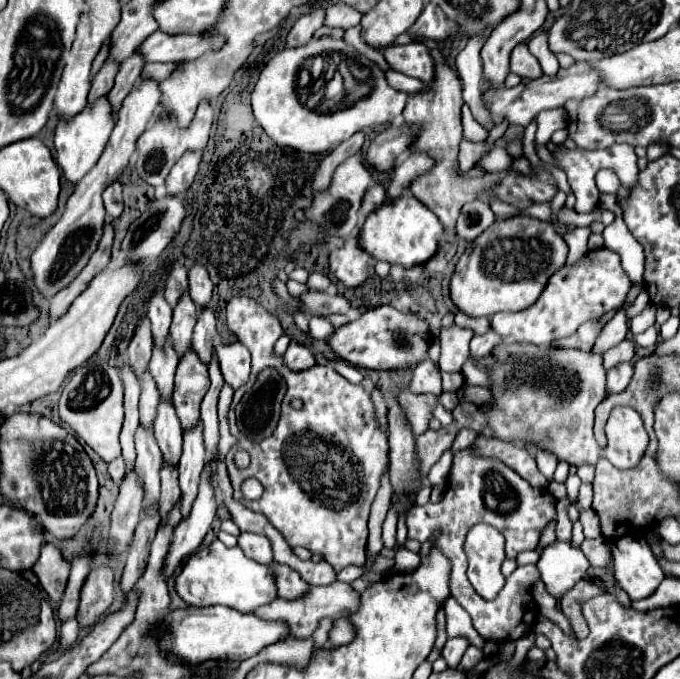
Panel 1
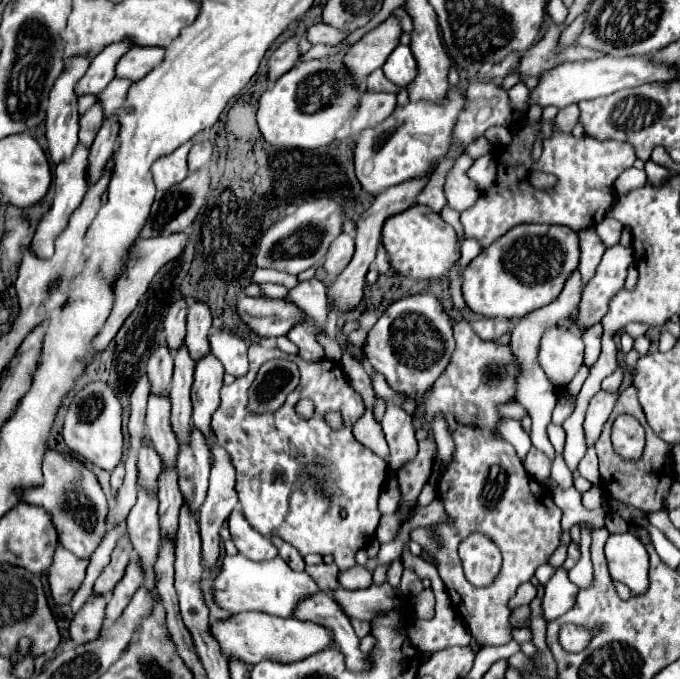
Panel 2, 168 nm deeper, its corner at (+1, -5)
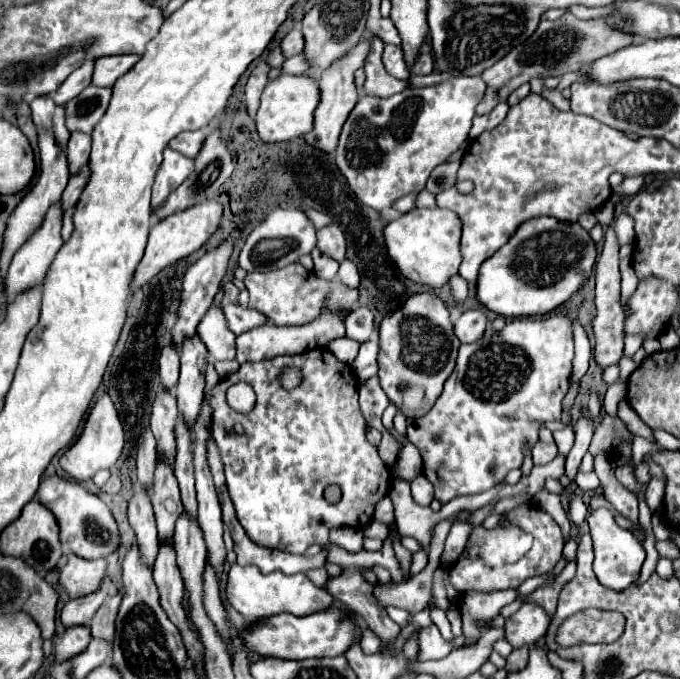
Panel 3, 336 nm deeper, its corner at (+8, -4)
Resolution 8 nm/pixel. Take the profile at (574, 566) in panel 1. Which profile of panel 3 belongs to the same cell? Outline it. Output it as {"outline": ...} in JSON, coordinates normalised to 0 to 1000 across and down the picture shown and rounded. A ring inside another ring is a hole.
{"outline":[[[771,888],[756,906],[747,909],[747,915],[741,920],[744,944],[753,953],[782,950],[800,938],[806,920],[809,920],[809,906],[803,903],[803,897],[797,891]]]}

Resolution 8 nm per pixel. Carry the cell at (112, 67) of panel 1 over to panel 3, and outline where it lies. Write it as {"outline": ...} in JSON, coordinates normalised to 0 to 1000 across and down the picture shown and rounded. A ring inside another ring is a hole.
{"outline":[[[109,193],[100,205],[100,240],[103,240],[103,252],[112,255],[124,240],[129,240],[129,222],[132,222],[132,211],[135,199],[132,196],[115,196]]]}

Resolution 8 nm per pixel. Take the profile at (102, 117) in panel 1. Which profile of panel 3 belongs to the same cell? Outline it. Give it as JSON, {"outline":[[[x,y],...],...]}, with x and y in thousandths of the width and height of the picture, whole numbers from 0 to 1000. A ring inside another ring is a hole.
{"outline":[[[88,296],[79,299],[76,305],[71,305],[71,311],[65,317],[65,328],[59,328],[59,340],[53,340],[53,346],[47,352],[41,352],[41,358],[35,358],[35,364],[29,364],[29,370],[24,370],[24,376],[18,378],[18,387],[15,387],[12,405],[9,405],[9,437],[12,437],[12,443],[18,443],[26,432],[62,417],[74,387],[79,384],[82,373],[94,361],[94,355],[88,349],[91,317],[94,314],[88,311]]]}

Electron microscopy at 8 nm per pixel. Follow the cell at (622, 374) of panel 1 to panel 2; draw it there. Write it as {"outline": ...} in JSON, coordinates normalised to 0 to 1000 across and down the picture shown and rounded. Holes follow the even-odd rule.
{"outline":[[[881,577],[872,583],[866,601],[863,601],[863,610],[860,610],[860,622],[857,622],[857,633],[860,633],[860,651],[863,651],[863,660],[866,657],[875,657],[875,651],[881,648],[881,639],[887,633],[887,624],[893,622],[904,592],[907,592],[910,580],[907,577]]]}

